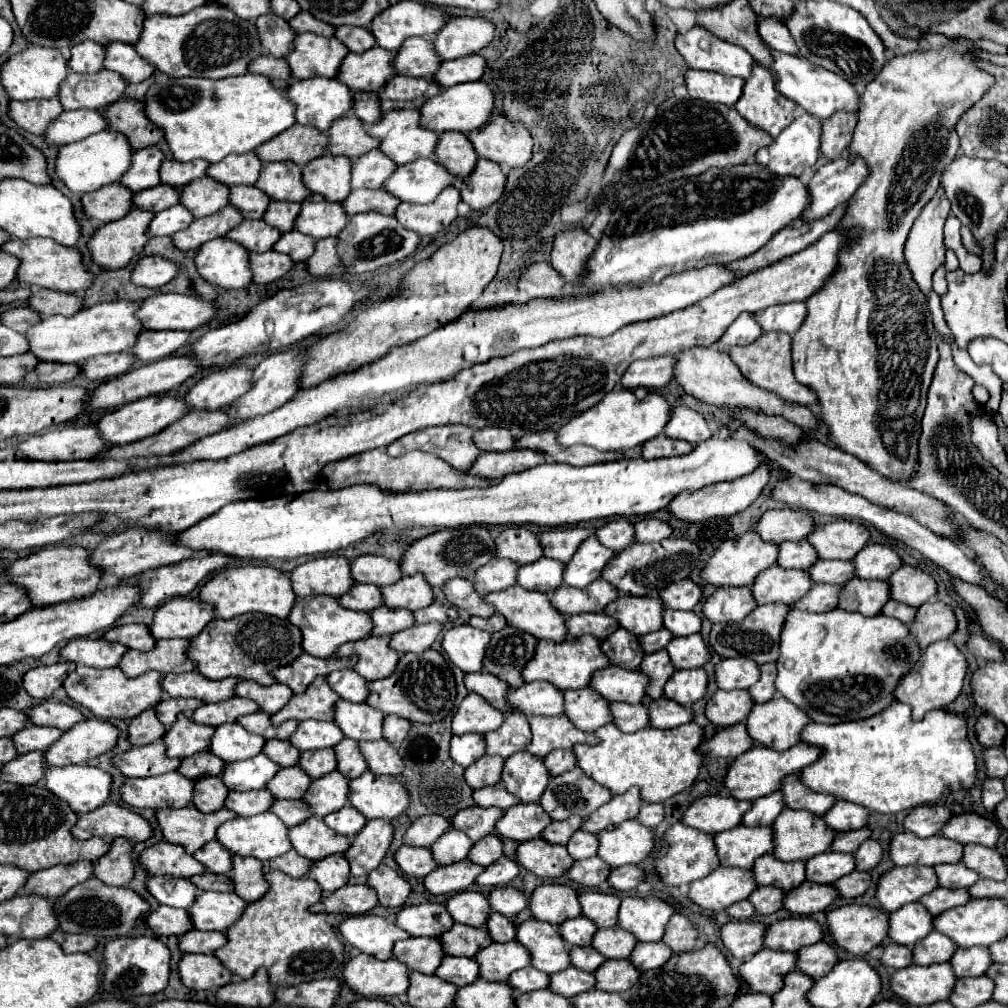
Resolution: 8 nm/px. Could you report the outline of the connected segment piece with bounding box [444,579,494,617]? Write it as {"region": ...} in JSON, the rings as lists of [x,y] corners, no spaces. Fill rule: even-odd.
{"region":[[[466,579],[448,581],[448,585],[444,585],[444,595],[452,607],[468,611],[470,615],[478,615],[478,617],[492,617],[494,615],[492,605],[484,605],[482,597],[478,593],[474,593],[472,583]]]}

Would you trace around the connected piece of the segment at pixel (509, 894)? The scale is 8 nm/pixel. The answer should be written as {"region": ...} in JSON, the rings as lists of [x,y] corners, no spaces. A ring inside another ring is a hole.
{"region":[[[500,887],[488,893],[488,903],[492,905],[492,911],[504,917],[514,917],[528,907],[528,897],[514,887]]]}

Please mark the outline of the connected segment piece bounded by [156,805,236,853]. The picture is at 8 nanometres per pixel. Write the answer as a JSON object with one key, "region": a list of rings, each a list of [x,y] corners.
{"region":[[[190,805],[182,809],[158,809],[156,811],[156,819],[158,819],[164,841],[174,843],[174,845],[184,845],[188,853],[194,853],[204,843],[212,841],[216,829],[232,817],[236,817],[236,813],[228,809],[202,813]]]}

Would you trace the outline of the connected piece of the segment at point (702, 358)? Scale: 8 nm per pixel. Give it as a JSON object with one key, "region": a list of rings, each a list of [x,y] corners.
{"region":[[[698,347],[696,349],[684,349],[676,355],[676,381],[684,387],[684,391],[700,401],[706,401],[710,405],[716,407],[728,407],[728,409],[752,409],[752,411],[764,411],[764,413],[776,413],[786,417],[788,421],[812,429],[816,425],[816,417],[808,407],[784,401],[780,397],[776,397],[774,393],[768,393],[764,389],[758,389],[756,385],[748,383],[740,369],[732,363],[730,355],[720,353],[718,349],[712,347]]]}

